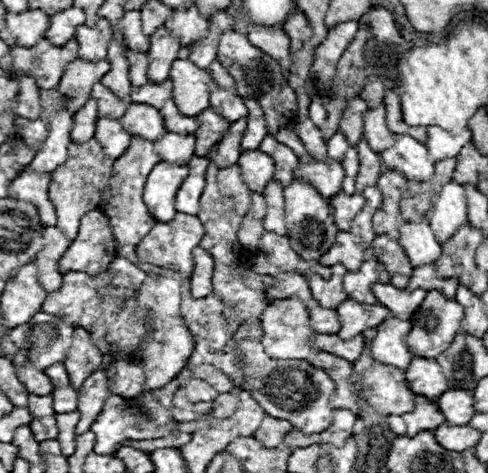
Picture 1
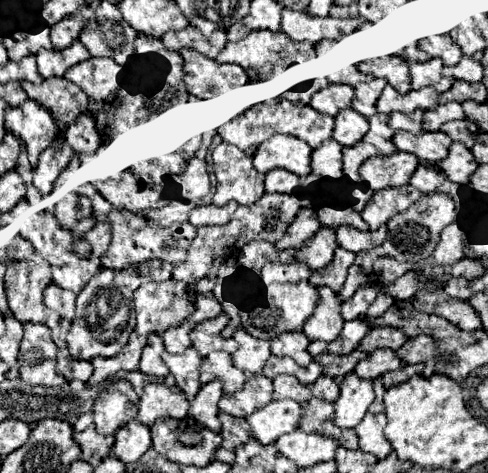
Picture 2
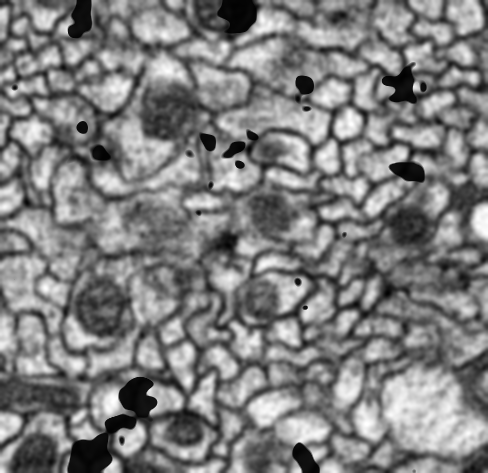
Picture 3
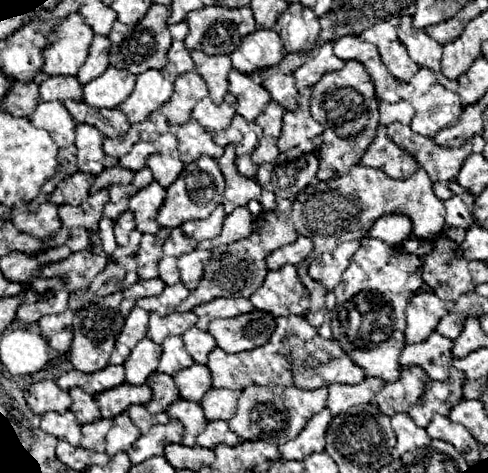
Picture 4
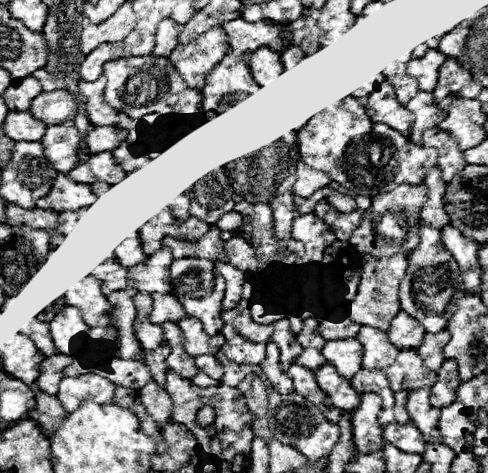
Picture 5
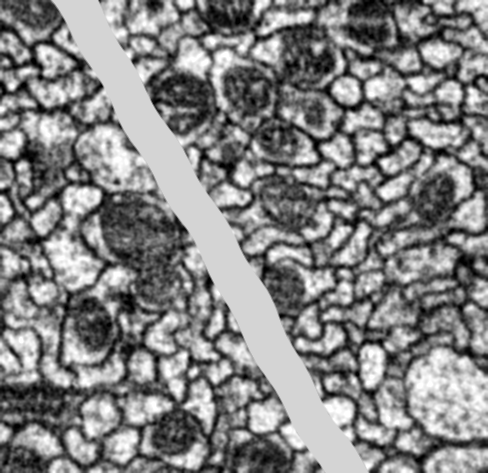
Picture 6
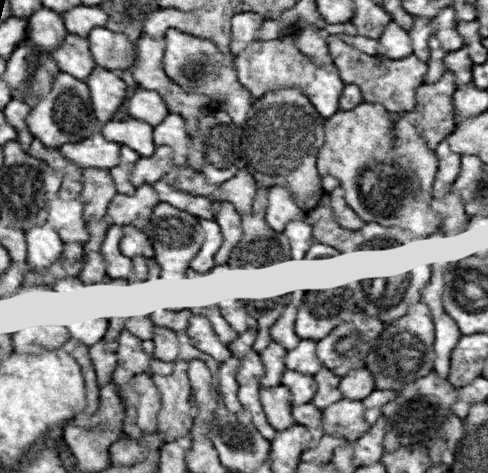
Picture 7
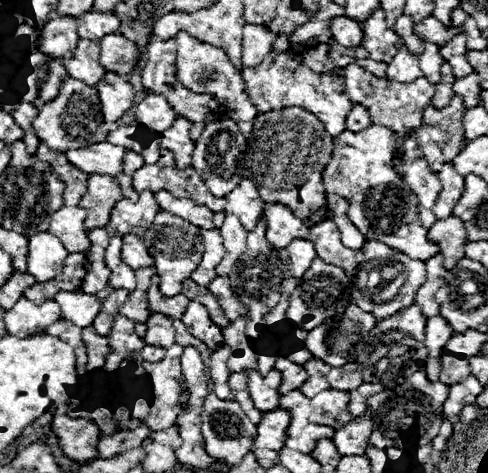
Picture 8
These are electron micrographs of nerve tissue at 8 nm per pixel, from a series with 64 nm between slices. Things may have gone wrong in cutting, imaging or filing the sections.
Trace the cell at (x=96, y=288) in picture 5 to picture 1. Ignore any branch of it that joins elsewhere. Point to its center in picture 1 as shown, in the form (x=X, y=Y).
(x=419, y=238)

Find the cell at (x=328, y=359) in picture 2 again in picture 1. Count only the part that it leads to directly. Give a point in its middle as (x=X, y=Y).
(x=370, y=170)

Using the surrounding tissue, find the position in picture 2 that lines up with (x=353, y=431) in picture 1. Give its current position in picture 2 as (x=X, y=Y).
(x=70, y=380)

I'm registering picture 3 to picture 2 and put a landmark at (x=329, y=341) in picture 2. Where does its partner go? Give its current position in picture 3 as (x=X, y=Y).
(x=321, y=327)

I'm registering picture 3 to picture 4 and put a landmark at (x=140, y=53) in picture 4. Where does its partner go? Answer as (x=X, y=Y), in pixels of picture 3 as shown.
(x=265, y=446)

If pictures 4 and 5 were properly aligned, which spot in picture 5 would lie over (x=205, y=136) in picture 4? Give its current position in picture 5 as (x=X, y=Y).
(x=149, y=260)

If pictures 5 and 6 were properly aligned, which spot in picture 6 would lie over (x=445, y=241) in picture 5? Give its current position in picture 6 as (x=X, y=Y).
(x=262, y=38)

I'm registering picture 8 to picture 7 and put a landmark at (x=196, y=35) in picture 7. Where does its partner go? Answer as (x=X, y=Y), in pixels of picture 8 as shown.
(x=208, y=40)

